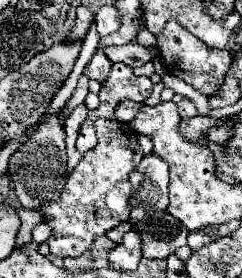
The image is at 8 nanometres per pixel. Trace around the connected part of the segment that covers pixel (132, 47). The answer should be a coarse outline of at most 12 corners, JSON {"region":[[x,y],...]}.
{"region":[[139,43],[105,47],[113,63],[141,67],[153,61],[147,47]]}

